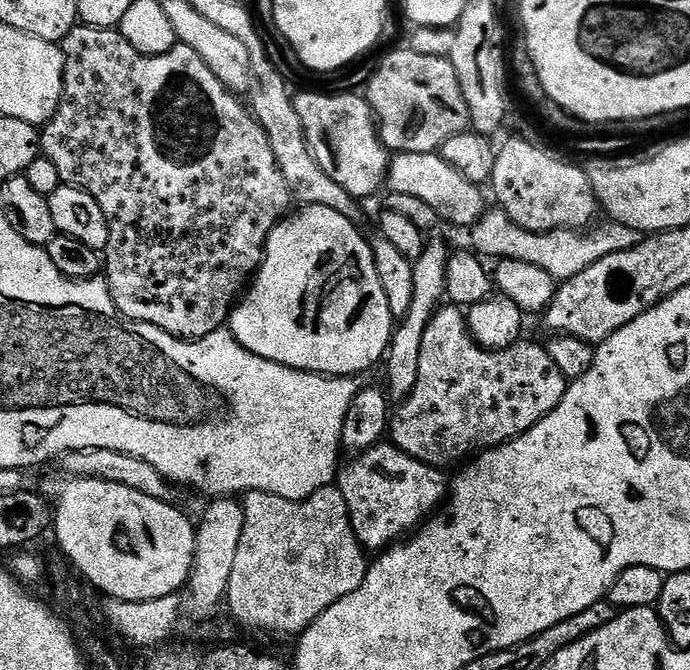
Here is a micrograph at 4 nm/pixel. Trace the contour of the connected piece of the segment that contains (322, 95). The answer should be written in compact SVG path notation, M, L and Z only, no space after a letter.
M296 92L294 96L298 118L302 118L302 126L306 130L308 146L312 149L312 156L356 200L367 201L367 196L375 194L379 188L385 187L388 178L390 153L380 140L380 129L376 117L372 115L372 107L363 95L355 96L352 92Z

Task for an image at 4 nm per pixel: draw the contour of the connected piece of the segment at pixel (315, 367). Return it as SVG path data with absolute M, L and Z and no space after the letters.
M326 206L301 207L300 212L293 211L285 215L280 223L270 230L268 241L264 247L264 261L260 263L260 268L252 277L243 293L242 299L233 307L230 317L230 331L232 337L237 340L242 347L258 354L267 360L273 360L279 364L284 364L287 368L296 368L299 372L318 372L322 376L350 376L355 377L356 372L364 372L367 368L372 368L376 363L385 359L388 343L392 340L394 331L394 321L390 314L390 305L386 303L386 293L382 290L382 281L378 279L378 270L374 266L374 254L371 243L359 231L357 225L350 223L338 210L330 210Z

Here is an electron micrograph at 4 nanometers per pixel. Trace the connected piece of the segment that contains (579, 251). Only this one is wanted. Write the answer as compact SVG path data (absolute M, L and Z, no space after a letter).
M488 210L470 230L473 244L471 247L477 253L489 252L500 260L517 260L542 266L546 274L550 274L558 282L563 282L574 278L574 274L582 274L586 266L594 266L594 262L606 258L606 254L614 254L638 246L642 239L642 233L625 224L608 222L605 228L595 228L593 227L589 232L571 228L559 228L553 232L531 232L518 226L506 213Z

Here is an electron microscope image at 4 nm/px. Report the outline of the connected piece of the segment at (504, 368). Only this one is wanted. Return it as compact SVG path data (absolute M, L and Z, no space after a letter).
M441 306L422 337L418 382L414 382L412 393L397 407L400 409L391 413L390 440L410 454L410 458L444 470L447 464L459 465L484 449L498 448L533 428L554 410L554 406L558 406L558 402L562 402L569 383L543 343L531 344L528 338L524 338L514 346L491 352L468 333L467 315L459 307Z

